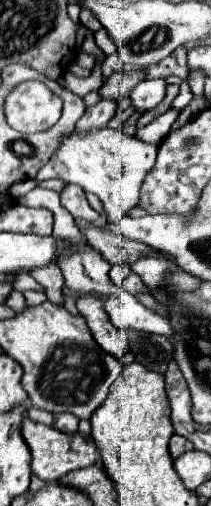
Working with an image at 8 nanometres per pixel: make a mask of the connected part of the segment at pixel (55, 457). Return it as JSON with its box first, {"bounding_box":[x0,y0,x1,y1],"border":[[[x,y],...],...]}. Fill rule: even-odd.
{"bounding_box":[21,418,101,482],"border":[[[25,418],[23,426],[21,426],[21,434],[23,434],[23,438],[25,438],[25,442],[27,442],[29,450],[31,450],[31,456],[33,456],[31,468],[45,482],[59,480],[61,476],[65,476],[71,470],[79,470],[79,468],[97,464],[101,460],[95,440],[89,434],[83,434],[83,432],[65,434],[65,432],[59,432],[57,428],[37,424],[37,422]]]}

